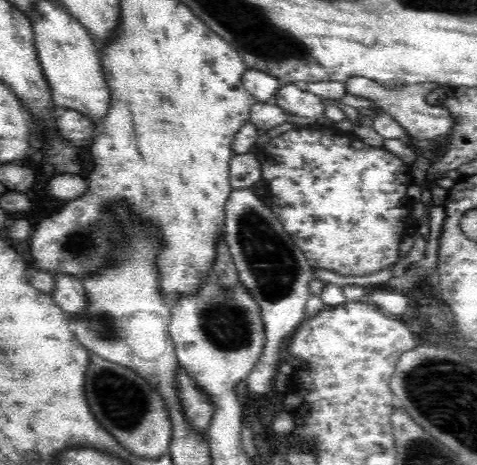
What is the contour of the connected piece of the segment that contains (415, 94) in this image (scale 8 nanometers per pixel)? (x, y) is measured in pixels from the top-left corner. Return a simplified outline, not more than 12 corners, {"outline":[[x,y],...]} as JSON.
{"outline":[[364,76],[347,94],[371,100],[410,135],[450,133],[456,119],[425,101],[434,82],[389,89]]}

